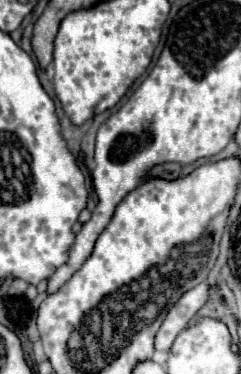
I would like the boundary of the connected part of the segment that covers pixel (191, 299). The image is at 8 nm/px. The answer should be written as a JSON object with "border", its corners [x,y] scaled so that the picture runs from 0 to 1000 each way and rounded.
{"border":[[[838,754],[822,765],[805,765],[797,775],[780,775],[772,786],[755,786],[755,797],[705,824],[705,834],[689,840],[639,925],[647,936],[697,936],[722,914],[722,904],[780,872],[780,861],[805,850],[805,840],[846,818],[846,807],[863,802],[863,759]]]}

